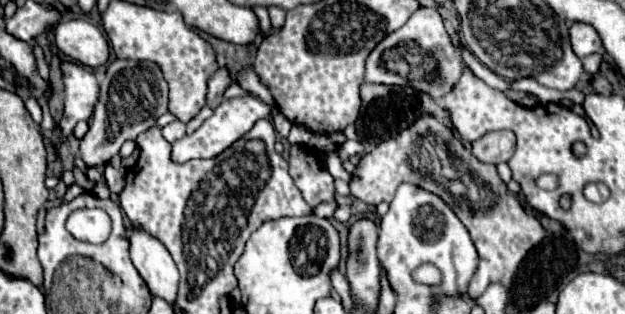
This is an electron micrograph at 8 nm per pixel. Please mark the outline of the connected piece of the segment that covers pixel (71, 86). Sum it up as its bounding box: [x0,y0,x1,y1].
[58,61,100,137]

